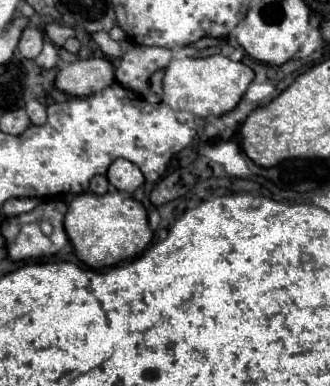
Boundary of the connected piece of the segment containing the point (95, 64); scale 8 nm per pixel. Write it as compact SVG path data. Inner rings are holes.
M88 58L70 62L58 70L54 86L68 96L90 96L114 82L114 64L106 58Z

